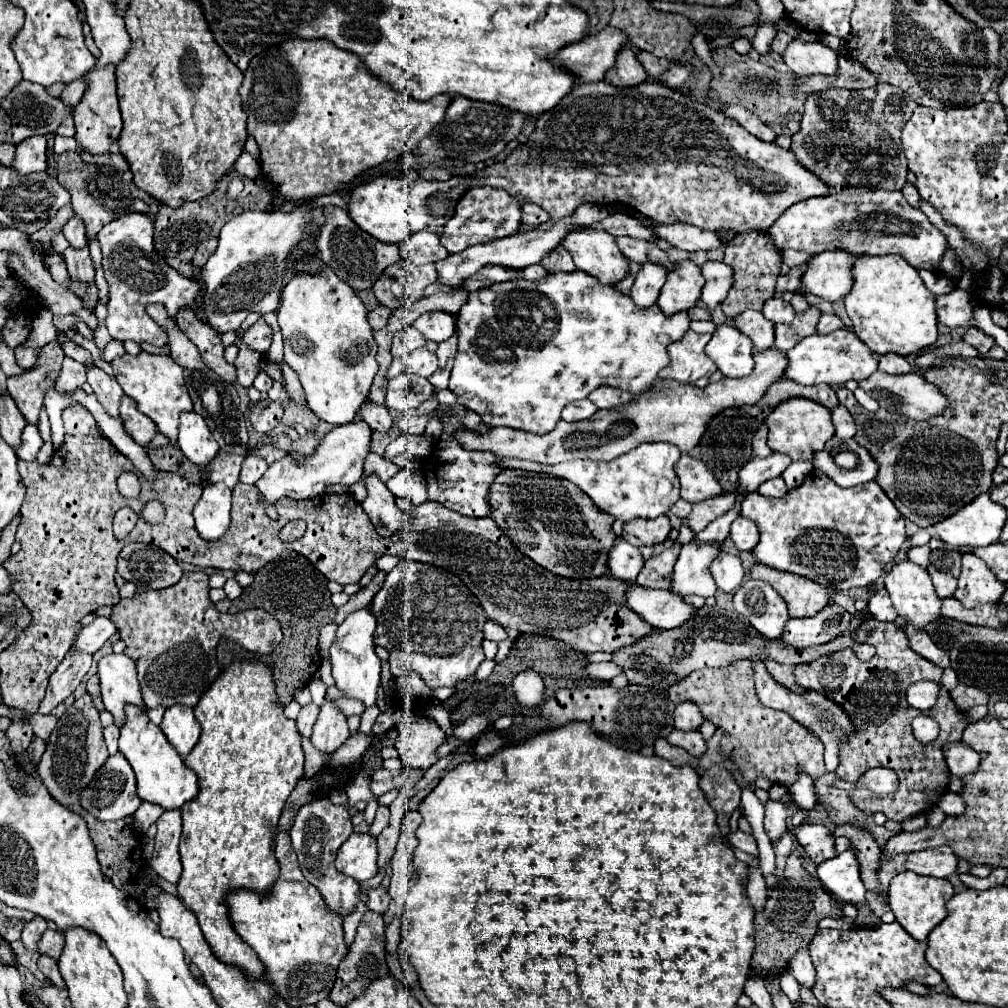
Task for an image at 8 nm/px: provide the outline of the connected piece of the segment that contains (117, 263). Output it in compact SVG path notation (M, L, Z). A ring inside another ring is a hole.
M126 212L114 218L98 232L102 246L102 268L108 282L108 316L106 326L116 340L134 340L138 344L148 342L154 346L166 346L164 330L146 314L146 306L162 302L166 310L176 316L184 306L194 308L194 298L200 292L200 284L192 278L176 274L162 258L156 258L152 246L154 222L140 212Z

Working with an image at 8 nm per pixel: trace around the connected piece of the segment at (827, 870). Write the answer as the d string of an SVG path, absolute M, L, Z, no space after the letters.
M850 850L828 858L816 866L818 878L834 894L838 900L864 904L866 902L866 888L858 874L858 862Z

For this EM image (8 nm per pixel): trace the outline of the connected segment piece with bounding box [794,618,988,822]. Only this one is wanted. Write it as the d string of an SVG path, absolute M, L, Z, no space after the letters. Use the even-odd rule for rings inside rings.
M876 618L864 620L860 626L856 626L854 642L866 642L876 646L876 656L868 662L862 662L856 658L852 648L842 648L834 654L820 656L814 662L796 666L796 682L804 686L806 690L818 690L822 694L828 694L834 702L844 706L852 722L860 728L860 734L852 740L846 740L846 744L840 748L840 766L836 768L836 774L846 782L856 782L864 770L874 766L892 768L900 778L900 788L896 794L888 798L878 798L872 802L858 804L866 814L884 812L888 820L894 822L906 822L918 814L924 814L934 808L934 804L940 800L940 796L948 790L950 770L944 758L944 746L952 742L960 742L962 732L966 728L966 718L972 722L984 718L988 714L986 706L976 706L968 712L960 712L956 704L952 702L948 690L940 684L942 668L932 664L930 660L922 658L910 648L910 640L904 632L904 628L896 626L894 622L880 622ZM914 680L932 680L940 686L938 702L930 710L916 710L908 706L906 702L906 690ZM920 714L926 714L934 718L940 726L940 734L934 742L922 744L914 738L912 732L912 720Z

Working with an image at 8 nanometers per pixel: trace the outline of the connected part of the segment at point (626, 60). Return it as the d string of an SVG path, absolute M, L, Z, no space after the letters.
M624 46L618 52L616 64L614 64L614 68L610 68L606 72L604 82L610 82L616 88L632 88L632 86L638 86L638 84L646 82L644 68L636 60L636 56L634 56L630 46Z

